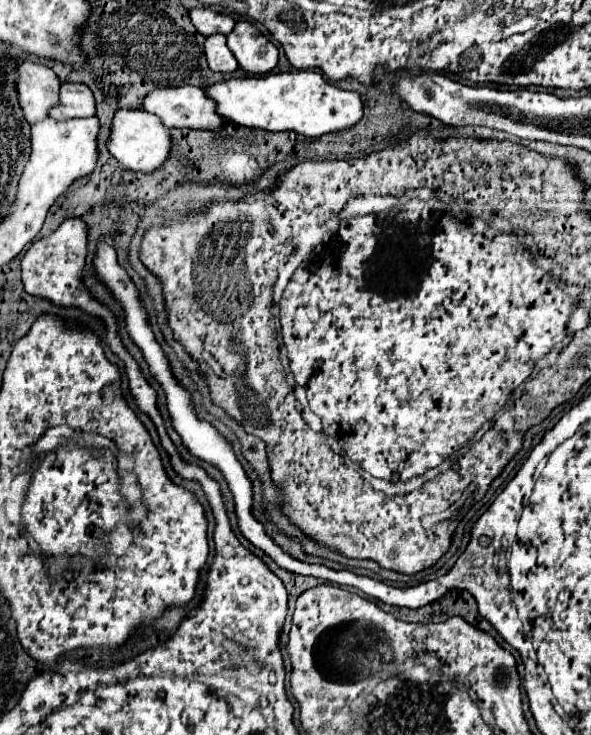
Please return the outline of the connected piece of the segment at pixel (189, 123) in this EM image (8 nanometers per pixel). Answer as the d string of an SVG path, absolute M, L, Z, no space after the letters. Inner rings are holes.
M182 85L182 87L162 87L156 91L150 91L150 95L142 101L142 111L156 115L166 127L188 127L188 129L210 129L218 131L224 127L224 119L214 111L214 101L200 91L200 87L194 85Z

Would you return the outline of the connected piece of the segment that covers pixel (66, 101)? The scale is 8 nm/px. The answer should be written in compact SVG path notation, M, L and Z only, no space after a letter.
M60 81L60 103L52 107L52 111L48 113L52 119L58 121L66 121L74 117L92 117L96 113L92 91L82 83Z

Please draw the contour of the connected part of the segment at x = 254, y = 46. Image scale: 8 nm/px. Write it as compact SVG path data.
M238 21L226 39L230 51L246 73L266 75L276 67L278 49L252 23Z

